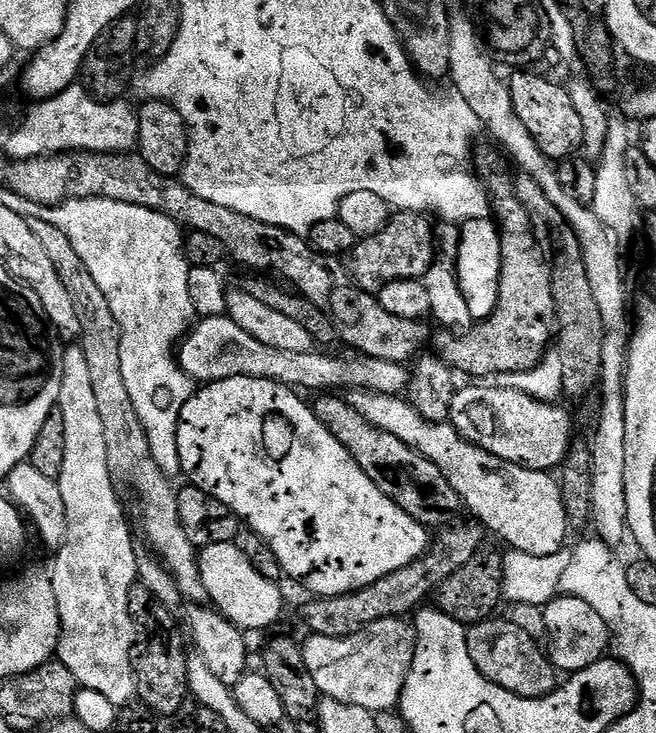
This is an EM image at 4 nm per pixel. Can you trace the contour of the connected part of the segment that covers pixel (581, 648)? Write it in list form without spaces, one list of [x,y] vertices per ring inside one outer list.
[[[558,594],[542,609],[547,628],[546,655],[561,673],[581,672],[594,666],[594,662],[605,659],[610,648],[608,627],[589,603],[580,598]]]

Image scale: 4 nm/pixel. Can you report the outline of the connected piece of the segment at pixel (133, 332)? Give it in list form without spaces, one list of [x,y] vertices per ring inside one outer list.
[[[5,191],[3,195],[3,204],[10,206],[10,210],[20,216],[58,226],[58,230],[62,230],[62,234],[70,238],[74,250],[78,250],[78,258],[86,262],[86,270],[90,270],[94,282],[98,282],[98,290],[106,294],[106,302],[110,302],[110,310],[120,327],[122,379],[126,382],[130,402],[134,402],[134,414],[138,414],[138,422],[142,422],[142,430],[146,430],[150,454],[154,462],[158,462],[158,470],[162,470],[170,478],[179,477],[181,471],[178,458],[178,422],[182,406],[186,406],[193,394],[194,382],[181,370],[174,349],[197,319],[194,302],[190,302],[190,265],[184,257],[185,233],[181,225],[161,212],[137,204],[105,200],[103,196],[93,196],[87,200],[69,198],[63,204],[45,206],[24,200],[13,192]]]

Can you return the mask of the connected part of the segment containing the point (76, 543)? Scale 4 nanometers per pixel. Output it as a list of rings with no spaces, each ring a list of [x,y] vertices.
[[[78,346],[64,348],[62,358],[62,390],[60,403],[62,419],[66,425],[66,459],[62,461],[62,474],[58,481],[62,502],[66,502],[66,538],[55,553],[56,561],[50,567],[54,598],[60,615],[60,647],[58,659],[74,674],[80,688],[98,690],[117,706],[133,703],[136,696],[136,679],[132,669],[134,629],[128,599],[132,585],[137,583],[136,557],[138,549],[132,545],[133,529],[116,487],[112,485],[106,462],[106,438],[102,431],[102,417],[98,415],[96,395],[92,389],[86,354]]]

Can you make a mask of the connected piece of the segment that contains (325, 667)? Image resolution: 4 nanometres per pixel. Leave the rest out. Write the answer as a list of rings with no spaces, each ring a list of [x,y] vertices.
[[[407,619],[365,624],[353,636],[326,638],[309,635],[307,639],[308,641],[304,640],[302,644],[306,667],[310,670],[310,675],[314,678],[321,697],[346,702],[350,706],[362,706],[374,714],[393,711],[399,705],[400,695],[406,686],[406,678],[410,674],[410,666],[414,662],[416,649],[416,629]]]

